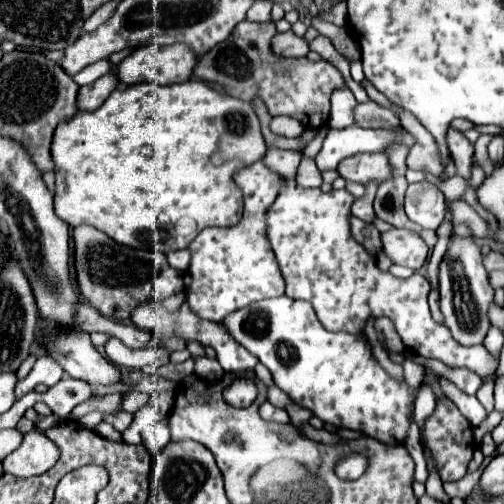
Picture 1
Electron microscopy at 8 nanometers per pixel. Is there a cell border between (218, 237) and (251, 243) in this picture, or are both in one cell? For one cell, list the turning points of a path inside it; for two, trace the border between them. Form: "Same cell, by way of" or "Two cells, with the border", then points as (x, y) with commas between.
Same cell, by way of (234, 243)

